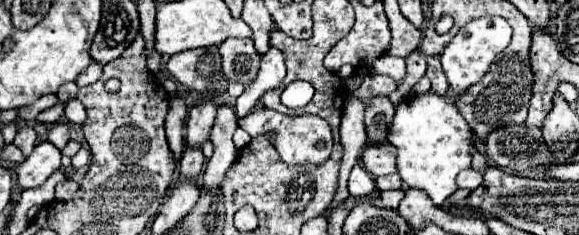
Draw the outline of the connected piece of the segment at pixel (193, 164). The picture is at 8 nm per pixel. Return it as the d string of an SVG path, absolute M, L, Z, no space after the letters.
M185 149L181 161L179 161L179 173L181 179L197 179L201 169L203 169L205 157L201 153L201 149Z

